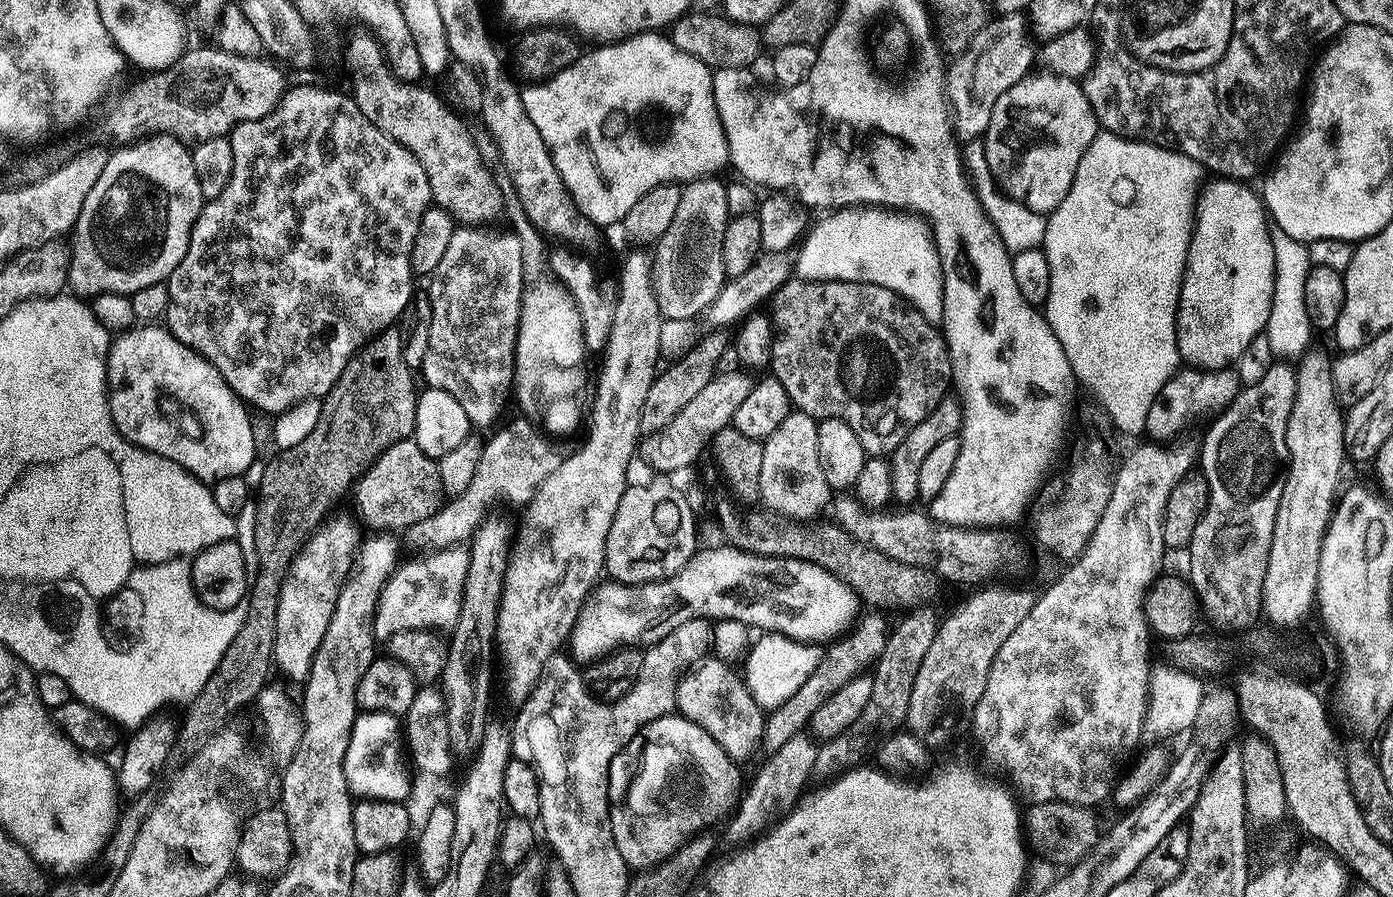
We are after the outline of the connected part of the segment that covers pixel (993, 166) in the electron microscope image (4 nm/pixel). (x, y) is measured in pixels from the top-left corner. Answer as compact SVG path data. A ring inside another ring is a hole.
M1047 70L1038 72L1023 76L1017 84L1010 86L1010 90L1006 90L1006 94L1002 94L1002 98L998 98L994 114L990 114L990 126L984 131L982 139L986 162L990 166L990 174L994 174L996 185L1030 210L1050 214L1062 198L1066 198L1074 182L1074 170L1078 170L1078 162L1082 162L1086 146L1094 142L1098 125L1094 110L1077 81L1056 76Z

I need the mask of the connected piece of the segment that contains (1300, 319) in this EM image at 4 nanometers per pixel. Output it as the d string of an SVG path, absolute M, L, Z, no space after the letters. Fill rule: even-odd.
M1276 230L1272 232L1274 246L1274 298L1270 306L1270 318L1266 335L1270 342L1270 350L1276 358L1299 358L1309 351L1308 344L1314 337L1314 329L1306 314L1306 274L1310 267L1308 262L1308 244L1290 238L1286 233Z

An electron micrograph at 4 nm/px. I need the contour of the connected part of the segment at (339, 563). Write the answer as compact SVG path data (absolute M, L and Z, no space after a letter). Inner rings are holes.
M332 520L316 529L308 537L299 555L292 560L292 568L288 572L286 582L282 586L282 598L278 598L278 626L274 642L274 664L284 676L303 682L308 678L308 671L314 662L314 654L326 634L326 626L330 626L330 618L334 614L336 599L340 593L342 581L354 567L354 557L362 543L362 532L359 532L348 520Z

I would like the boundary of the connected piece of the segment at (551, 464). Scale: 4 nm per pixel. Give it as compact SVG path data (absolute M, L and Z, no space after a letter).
M523 419L512 421L501 432L487 439L478 470L474 470L474 479L470 481L470 486L466 486L466 490L462 490L462 494L451 497L448 505L445 503L437 507L432 516L412 525L410 535L418 543L429 544L429 549L439 550L471 541L476 528L489 517L495 509L492 507L499 500L504 504L527 505L542 482L546 482L546 478L558 470L562 453L548 441L551 439L537 425L537 429L532 425L535 423L531 419Z

